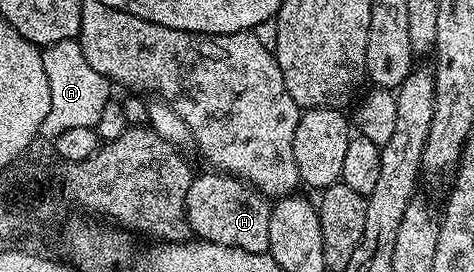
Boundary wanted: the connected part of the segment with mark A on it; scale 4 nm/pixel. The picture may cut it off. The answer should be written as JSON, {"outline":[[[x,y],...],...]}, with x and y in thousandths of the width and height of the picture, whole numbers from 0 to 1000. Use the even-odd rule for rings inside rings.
{"outline":[[[165,140],[120,151],[89,176],[95,283],[103,283],[103,415],[82,478],[84,500],[114,504],[137,489],[137,474],[198,467],[213,445],[213,401],[236,375],[236,309],[188,224],[171,180]]]}

